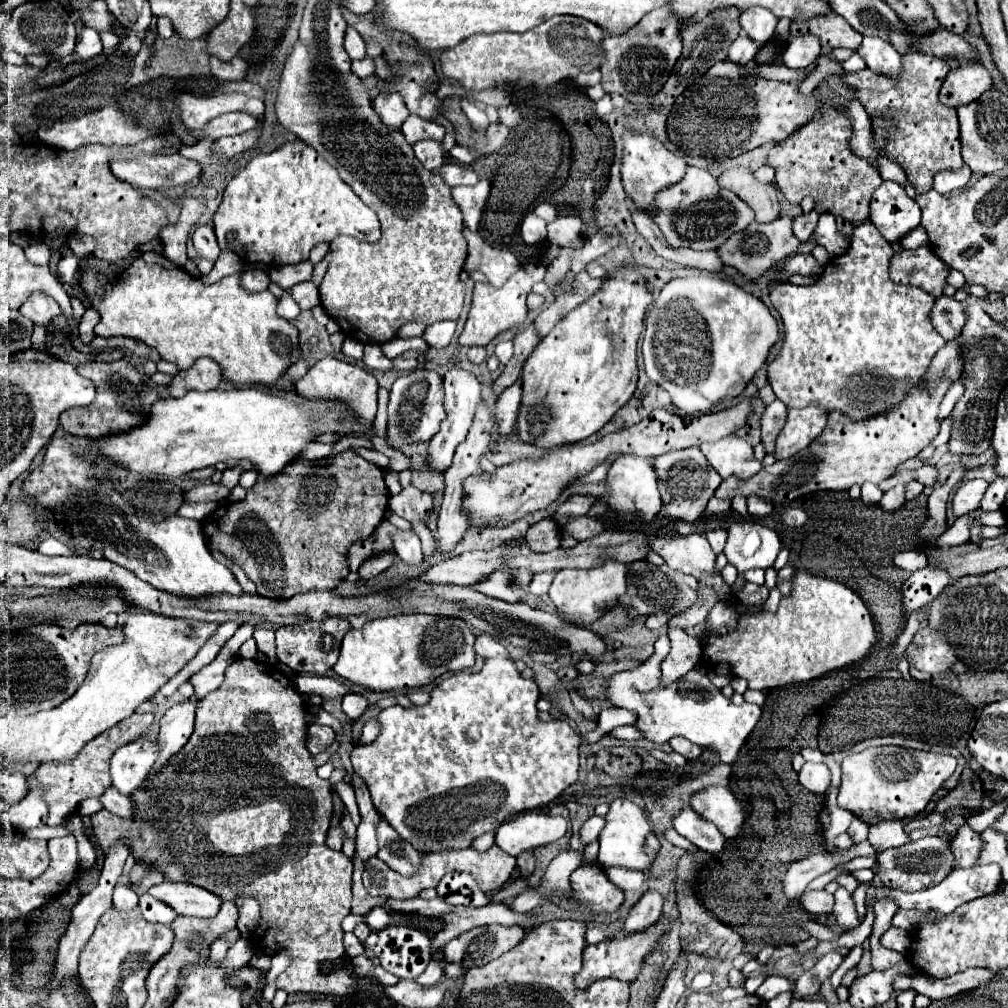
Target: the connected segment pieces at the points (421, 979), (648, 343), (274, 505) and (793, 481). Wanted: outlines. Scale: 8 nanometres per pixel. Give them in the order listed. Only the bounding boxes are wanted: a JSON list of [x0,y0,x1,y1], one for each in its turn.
[[415,960,443,986],[641,274,777,414],[201,450,389,600],[715,380,947,504]]

